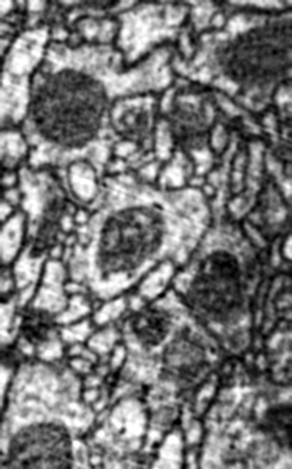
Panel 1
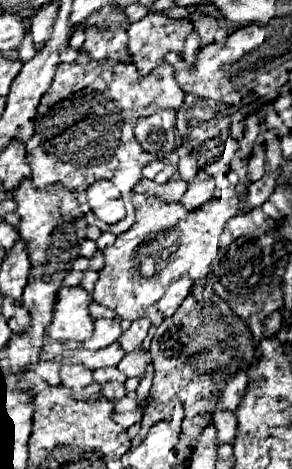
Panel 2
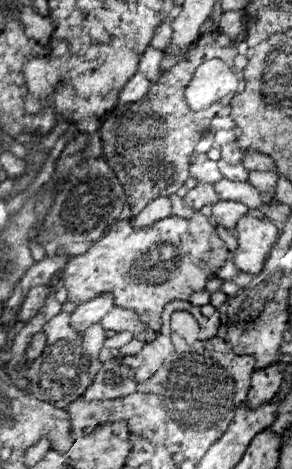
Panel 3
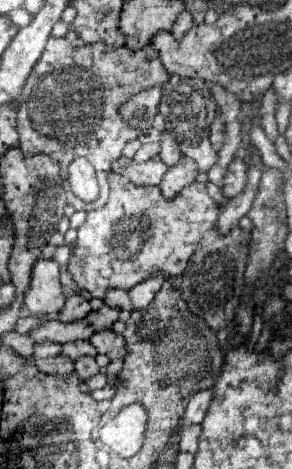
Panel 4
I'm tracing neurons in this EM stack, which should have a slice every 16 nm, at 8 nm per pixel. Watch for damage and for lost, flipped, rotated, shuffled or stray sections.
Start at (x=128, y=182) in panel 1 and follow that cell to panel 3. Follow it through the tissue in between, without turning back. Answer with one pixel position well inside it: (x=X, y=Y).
(x=144, y=266)

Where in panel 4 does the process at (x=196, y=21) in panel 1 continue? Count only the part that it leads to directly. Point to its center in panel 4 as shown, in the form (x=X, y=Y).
(x=198, y=7)

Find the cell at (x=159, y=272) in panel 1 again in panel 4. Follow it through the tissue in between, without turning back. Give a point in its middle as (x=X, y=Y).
(x=143, y=295)

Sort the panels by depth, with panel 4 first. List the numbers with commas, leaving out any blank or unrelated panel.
4, 3, 2, 1

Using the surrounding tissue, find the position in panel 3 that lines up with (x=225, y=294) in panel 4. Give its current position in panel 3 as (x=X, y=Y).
(x=81, y=189)

